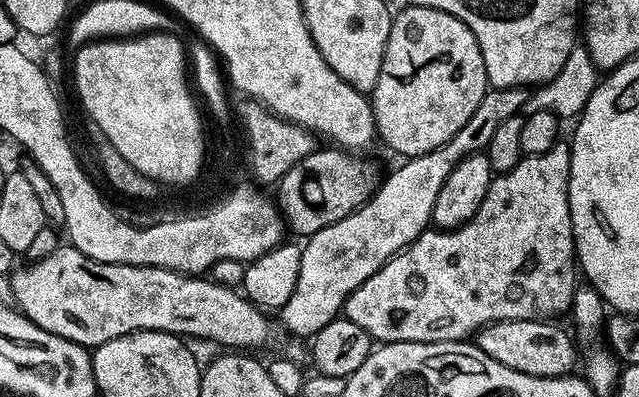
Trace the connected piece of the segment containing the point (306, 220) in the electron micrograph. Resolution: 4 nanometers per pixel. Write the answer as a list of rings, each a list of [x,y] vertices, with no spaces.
[[[327,146],[327,149],[316,150],[308,154],[297,166],[290,168],[277,185],[277,203],[279,211],[283,213],[283,218],[288,229],[291,228],[300,238],[311,236],[314,232],[325,230],[325,226],[333,226],[333,222],[341,222],[349,214],[353,214],[362,204],[367,203],[372,194],[377,190],[380,183],[380,173],[375,173],[375,168],[371,164],[366,164],[362,160],[362,155],[352,154],[347,150],[338,150],[333,146]]]

